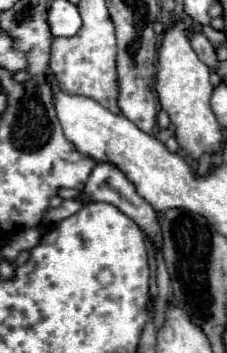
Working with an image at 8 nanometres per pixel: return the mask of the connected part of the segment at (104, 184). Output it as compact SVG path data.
M96 165L92 169L82 193L76 197L76 201L80 201L80 203L106 201L106 203L116 205L124 215L128 215L150 237L156 251L162 249L162 231L160 231L158 213L154 211L152 205L146 205L146 201L142 201L142 197L138 197L138 193L134 193L134 185L130 185L130 181L126 181L126 175L118 173L118 169L114 169L114 165Z

